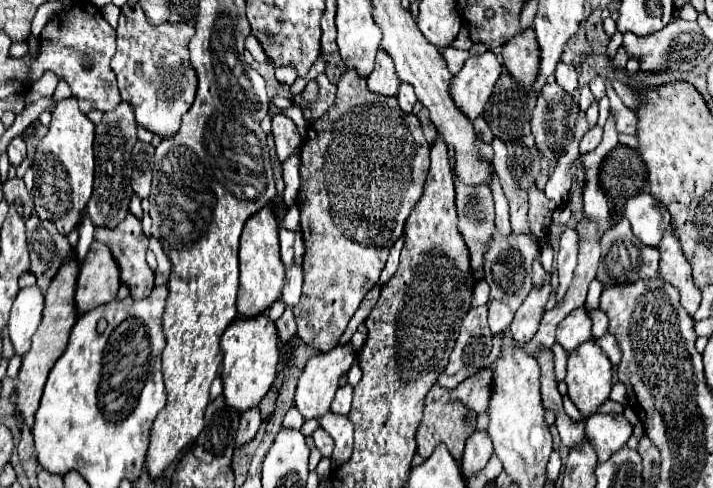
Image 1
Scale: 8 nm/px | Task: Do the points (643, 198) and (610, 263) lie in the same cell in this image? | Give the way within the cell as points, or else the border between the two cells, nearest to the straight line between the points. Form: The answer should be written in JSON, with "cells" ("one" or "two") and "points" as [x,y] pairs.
{"cells":"two","points":[[624,216],[628,218],[632,231],[636,234],[636,237],[644,245],[649,245],[650,247],[658,248]]}

